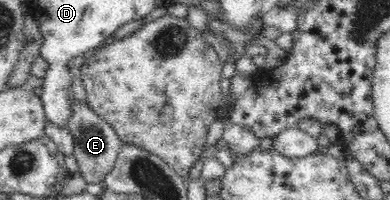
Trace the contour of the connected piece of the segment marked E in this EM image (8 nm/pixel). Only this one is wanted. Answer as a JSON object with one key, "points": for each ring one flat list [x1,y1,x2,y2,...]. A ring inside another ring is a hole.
{"points":[[73,99,73,106,72,117,66,126,75,140,73,154,78,161,80,173,86,183,101,183,105,179,105,175,113,169,123,143,115,129,91,110,89,103,84,104,80,103,79,100]]}

